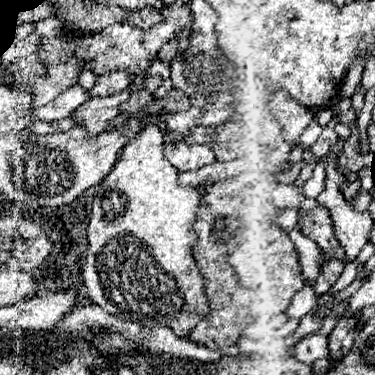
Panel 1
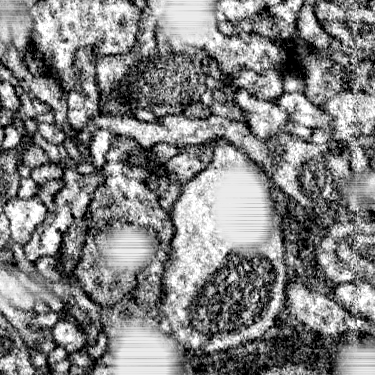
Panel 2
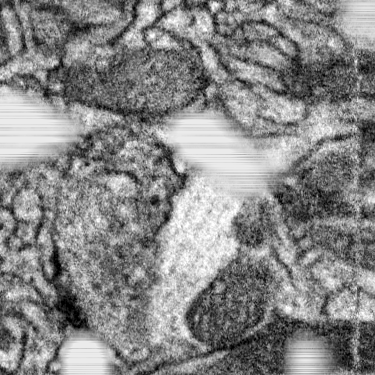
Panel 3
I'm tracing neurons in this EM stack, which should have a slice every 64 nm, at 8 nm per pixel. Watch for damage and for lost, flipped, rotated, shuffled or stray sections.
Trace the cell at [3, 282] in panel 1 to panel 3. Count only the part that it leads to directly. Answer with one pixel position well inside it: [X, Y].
[345, 307]

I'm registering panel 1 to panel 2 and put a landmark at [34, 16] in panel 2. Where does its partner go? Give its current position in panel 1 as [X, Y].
[341, 25]

